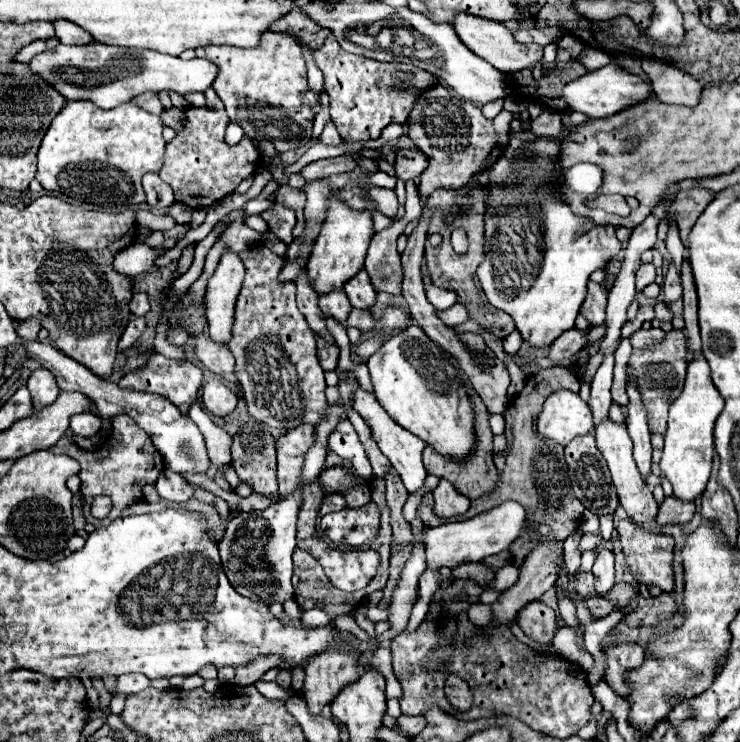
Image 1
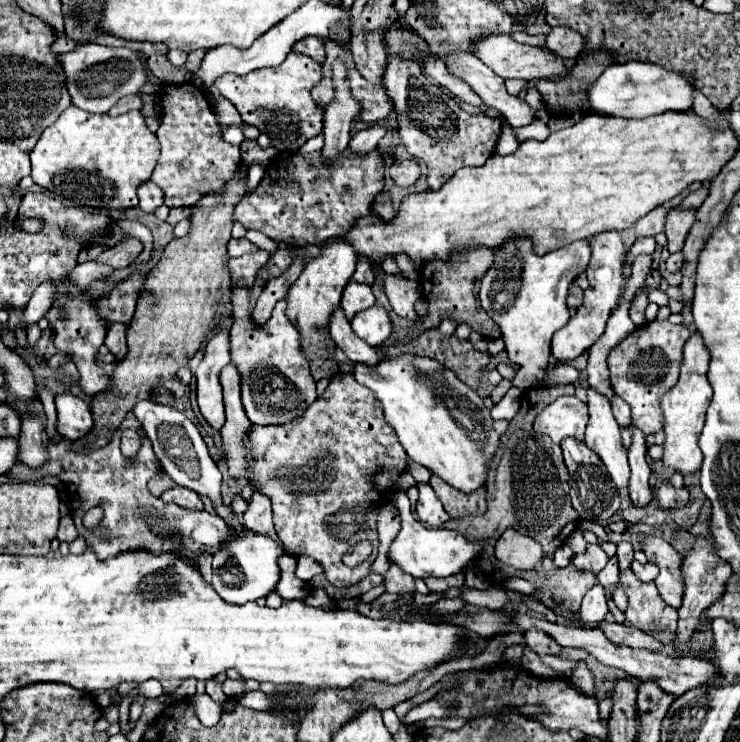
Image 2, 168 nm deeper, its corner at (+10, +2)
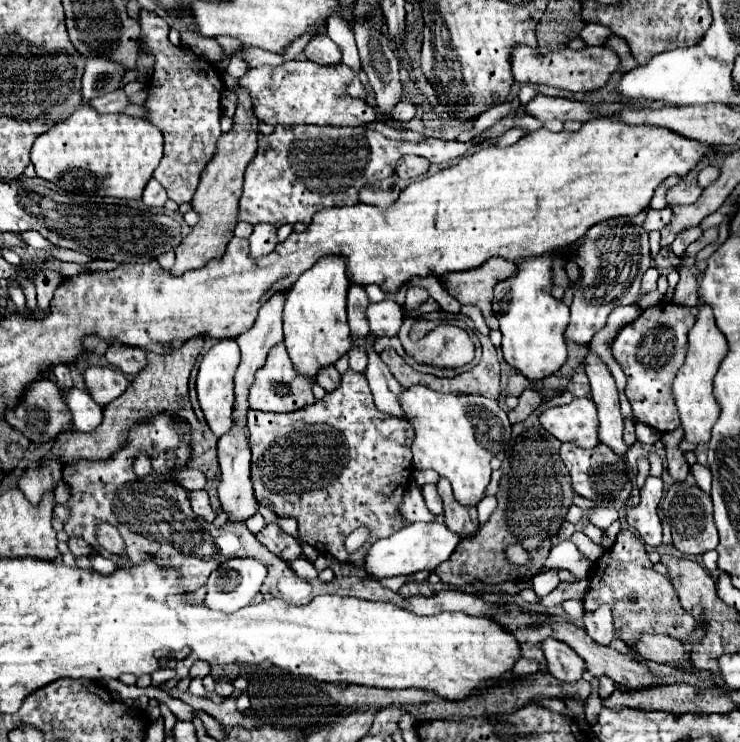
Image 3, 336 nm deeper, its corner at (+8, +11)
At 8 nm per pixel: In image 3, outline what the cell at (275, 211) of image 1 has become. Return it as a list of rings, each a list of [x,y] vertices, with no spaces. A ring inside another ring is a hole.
[[[276,125],[272,135],[260,135],[258,139],[258,153],[252,159],[252,163],[246,169],[246,181],[244,181],[244,193],[240,199],[240,221],[258,225],[258,223],[270,223],[276,227],[282,227],[286,223],[306,223],[310,225],[314,213],[328,209],[328,207],[348,207],[358,203],[358,191],[368,185],[376,183],[380,179],[390,177],[396,171],[396,163],[404,155],[418,155],[428,159],[430,163],[446,163],[456,157],[462,157],[468,153],[472,143],[458,143],[458,141],[442,141],[424,137],[420,141],[396,141],[388,139],[382,133],[368,129],[368,127],[316,127],[316,125],[304,125],[304,127],[284,127]]]

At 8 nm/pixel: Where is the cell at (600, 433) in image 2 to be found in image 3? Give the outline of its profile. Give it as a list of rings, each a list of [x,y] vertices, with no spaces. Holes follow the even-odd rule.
[[[588,351],[584,355],[584,369],[590,379],[592,399],[598,407],[600,441],[608,445],[616,455],[624,455],[628,447],[624,447],[624,441],[622,441],[622,415],[620,415],[620,403],[618,403],[614,377],[594,351]]]

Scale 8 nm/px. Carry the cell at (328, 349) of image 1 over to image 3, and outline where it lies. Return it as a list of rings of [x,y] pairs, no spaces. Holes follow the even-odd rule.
[[[332,365],[332,367],[326,367],[324,371],[318,373],[316,383],[318,383],[326,393],[332,393],[332,391],[340,385],[340,373],[334,369],[334,365]]]

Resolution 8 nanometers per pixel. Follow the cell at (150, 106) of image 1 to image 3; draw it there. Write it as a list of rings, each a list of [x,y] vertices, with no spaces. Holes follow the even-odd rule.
[[[124,89],[106,93],[106,95],[90,101],[90,107],[96,109],[98,113],[122,113],[126,105],[128,105],[128,97],[126,97]]]

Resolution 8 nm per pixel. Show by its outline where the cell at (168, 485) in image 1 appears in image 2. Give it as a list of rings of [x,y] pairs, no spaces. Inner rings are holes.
[[[178,484],[168,488],[160,498],[164,502],[174,502],[174,504],[178,504],[182,508],[188,508],[188,510],[202,510],[202,500],[198,498],[198,494],[194,490],[178,486]]]

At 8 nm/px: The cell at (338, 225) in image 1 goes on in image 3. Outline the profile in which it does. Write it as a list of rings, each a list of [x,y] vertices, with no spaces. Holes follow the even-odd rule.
[[[324,257],[312,269],[302,273],[286,295],[284,305],[284,345],[298,375],[316,379],[318,371],[334,365],[352,347],[346,321],[348,293],[346,265],[342,257]]]

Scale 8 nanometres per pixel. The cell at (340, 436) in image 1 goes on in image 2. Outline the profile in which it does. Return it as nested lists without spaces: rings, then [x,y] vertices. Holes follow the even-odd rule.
[[[260,250],[254,254],[244,254],[240,258],[230,258],[228,268],[232,274],[232,316],[234,326],[230,330],[230,356],[234,366],[242,376],[242,404],[248,420],[254,426],[280,426],[288,424],[300,416],[316,398],[316,380],[310,374],[308,360],[302,354],[300,330],[286,316],[286,298],[276,302],[272,316],[264,324],[252,320],[250,294],[260,268],[266,266],[270,254]]]

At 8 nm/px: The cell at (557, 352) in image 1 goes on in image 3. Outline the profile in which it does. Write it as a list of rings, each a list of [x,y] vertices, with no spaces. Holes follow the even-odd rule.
[[[616,217],[608,221],[600,221],[586,231],[586,235],[574,243],[572,259],[580,267],[582,281],[574,291],[574,301],[570,305],[572,319],[566,327],[566,337],[578,345],[588,345],[594,333],[598,333],[608,315],[618,305],[640,305],[648,309],[662,301],[662,293],[642,293],[640,281],[648,267],[652,267],[652,255],[648,245],[648,233],[642,229],[638,219]]]

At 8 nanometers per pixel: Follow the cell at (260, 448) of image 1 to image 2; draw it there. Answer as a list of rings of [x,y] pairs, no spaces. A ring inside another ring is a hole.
[[[252,484],[252,498],[248,502],[248,510],[242,514],[244,526],[248,526],[254,532],[266,532],[276,538],[274,524],[272,524],[272,508],[270,508],[270,498],[264,496],[256,484]]]

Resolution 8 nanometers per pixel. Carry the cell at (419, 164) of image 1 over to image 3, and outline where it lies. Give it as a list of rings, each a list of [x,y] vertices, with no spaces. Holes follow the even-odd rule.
[[[404,155],[400,161],[398,161],[398,167],[396,167],[396,175],[400,179],[416,179],[420,175],[424,175],[426,171],[430,169],[430,163],[424,159],[424,157],[416,157],[416,155]]]

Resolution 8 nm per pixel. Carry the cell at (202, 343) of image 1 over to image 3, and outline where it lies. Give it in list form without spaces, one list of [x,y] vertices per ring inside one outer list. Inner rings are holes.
[[[232,427],[230,433],[220,437],[218,441],[218,461],[222,469],[222,479],[218,485],[218,495],[222,501],[222,511],[226,511],[230,523],[246,523],[252,515],[258,513],[258,503],[252,493],[252,481],[250,481],[250,447],[244,431],[240,427]]]

